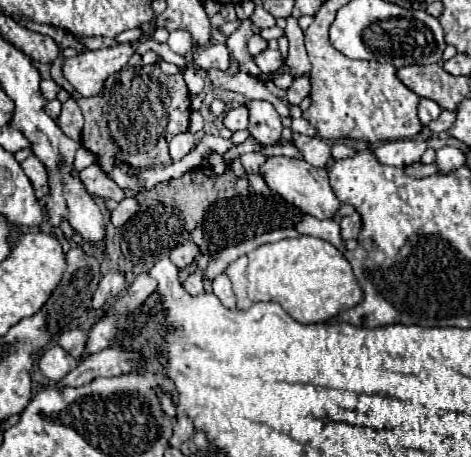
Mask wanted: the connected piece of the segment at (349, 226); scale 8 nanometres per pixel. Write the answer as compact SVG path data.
M354 212L352 216L344 216L340 220L340 228L342 228L342 238L350 240L350 238L358 238L360 230L362 230L362 218L358 212Z

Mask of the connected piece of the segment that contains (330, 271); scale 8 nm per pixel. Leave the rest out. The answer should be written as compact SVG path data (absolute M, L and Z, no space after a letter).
M314 236L262 244L250 252L250 259L244 255L232 262L226 274L234 286L240 310L248 310L256 302L278 302L302 324L332 320L362 302L362 288L354 278L350 262L330 242Z

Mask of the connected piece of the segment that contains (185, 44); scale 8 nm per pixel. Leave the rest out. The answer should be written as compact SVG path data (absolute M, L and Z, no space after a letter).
M186 30L170 32L170 38L168 38L166 44L170 46L170 50L174 50L180 56L184 56L192 50L192 38L190 38L190 34L186 34Z

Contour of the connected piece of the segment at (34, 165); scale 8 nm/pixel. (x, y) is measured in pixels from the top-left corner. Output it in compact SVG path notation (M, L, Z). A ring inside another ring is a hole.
M32 154L30 158L26 158L26 160L22 162L22 168L24 168L26 176L28 176L30 182L32 182L34 190L36 190L36 196L38 196L40 200L44 200L44 198L50 194L48 170L46 170L46 166Z

